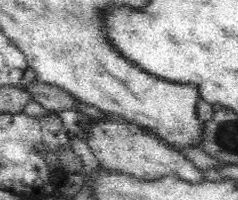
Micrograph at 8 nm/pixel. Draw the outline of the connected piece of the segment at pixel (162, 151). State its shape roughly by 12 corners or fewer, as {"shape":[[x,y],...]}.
{"shape":[[95,121],[87,143],[109,173],[206,181],[177,150],[125,122]]}

